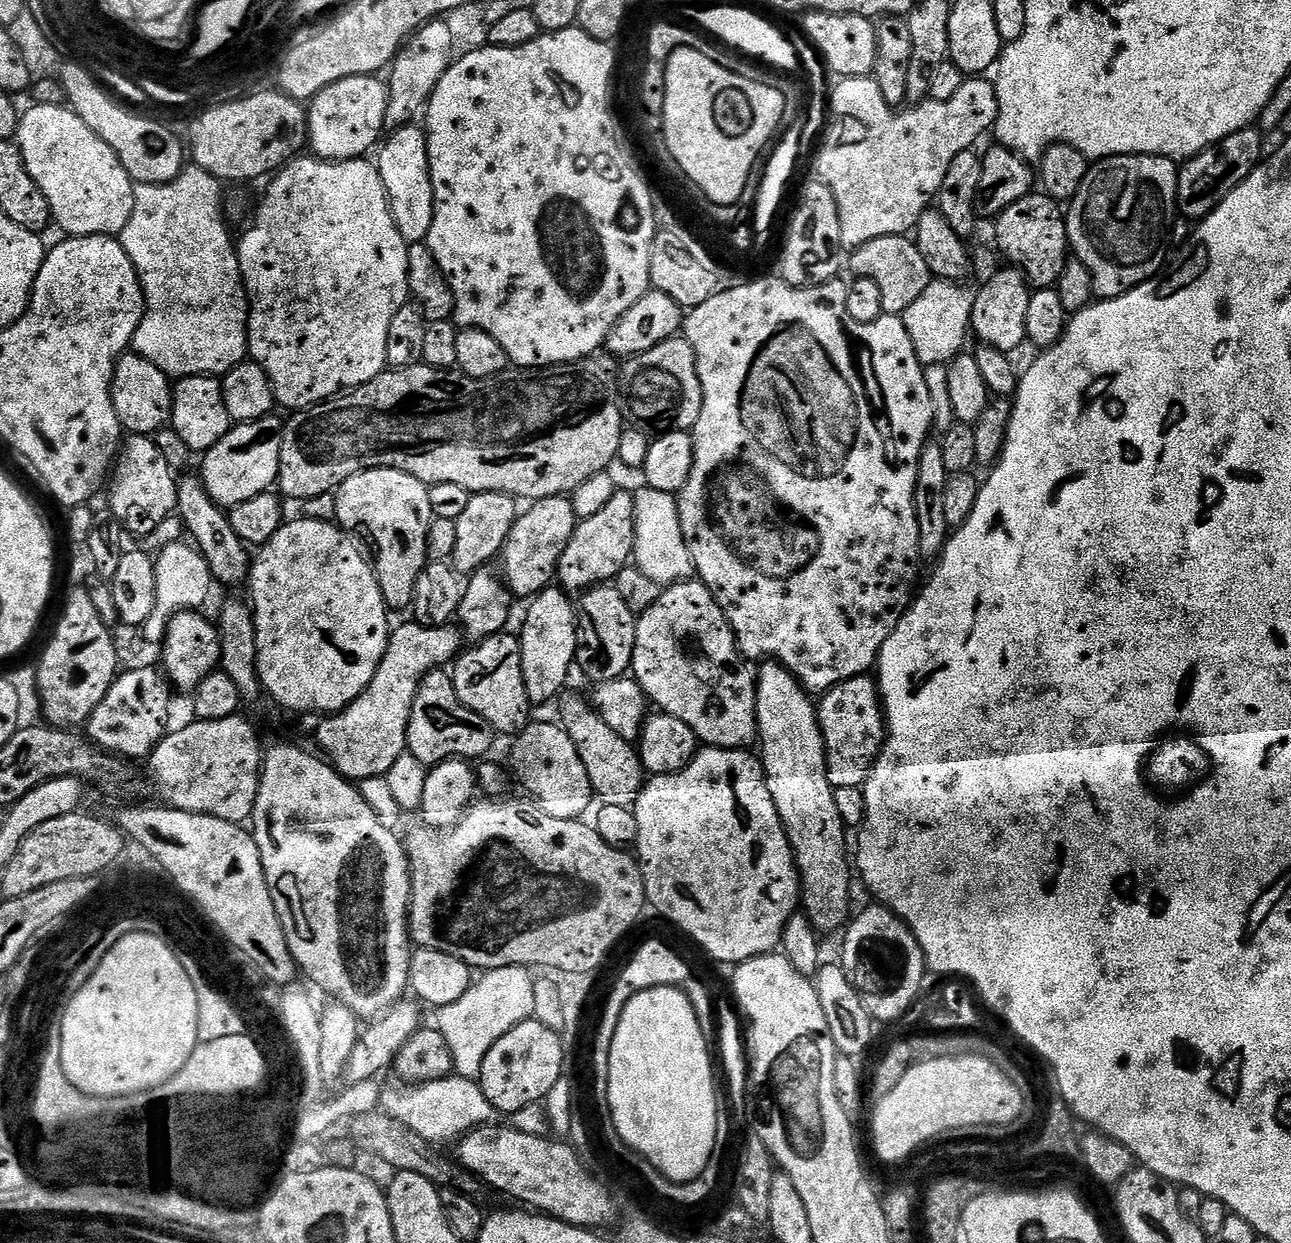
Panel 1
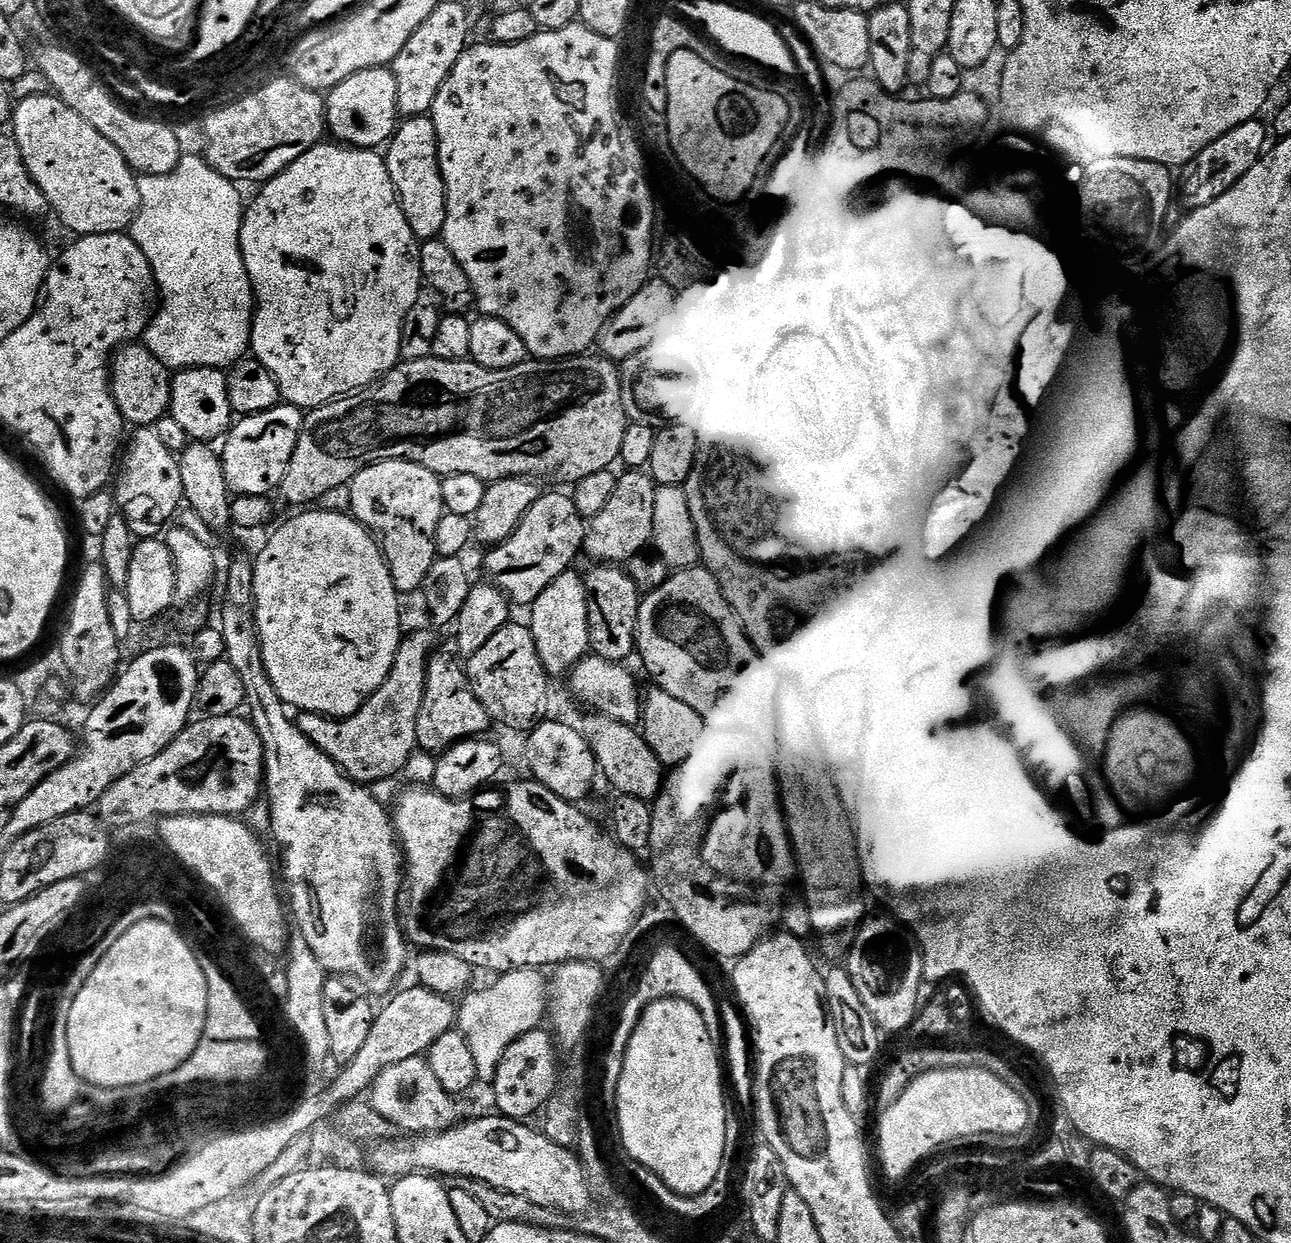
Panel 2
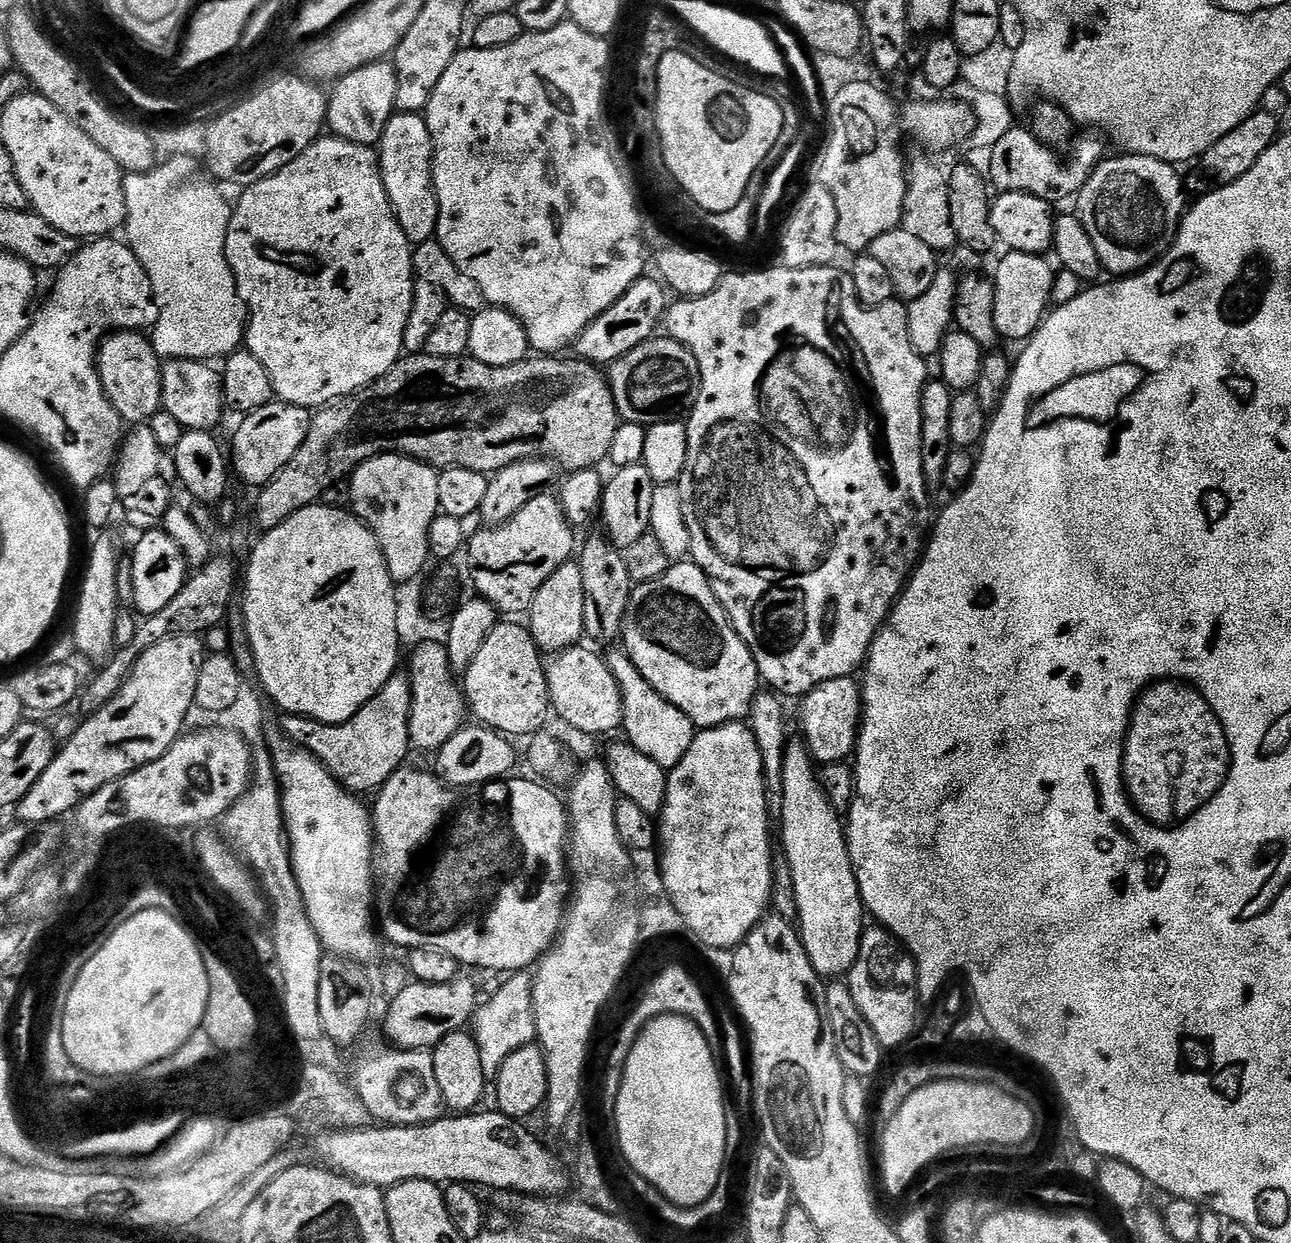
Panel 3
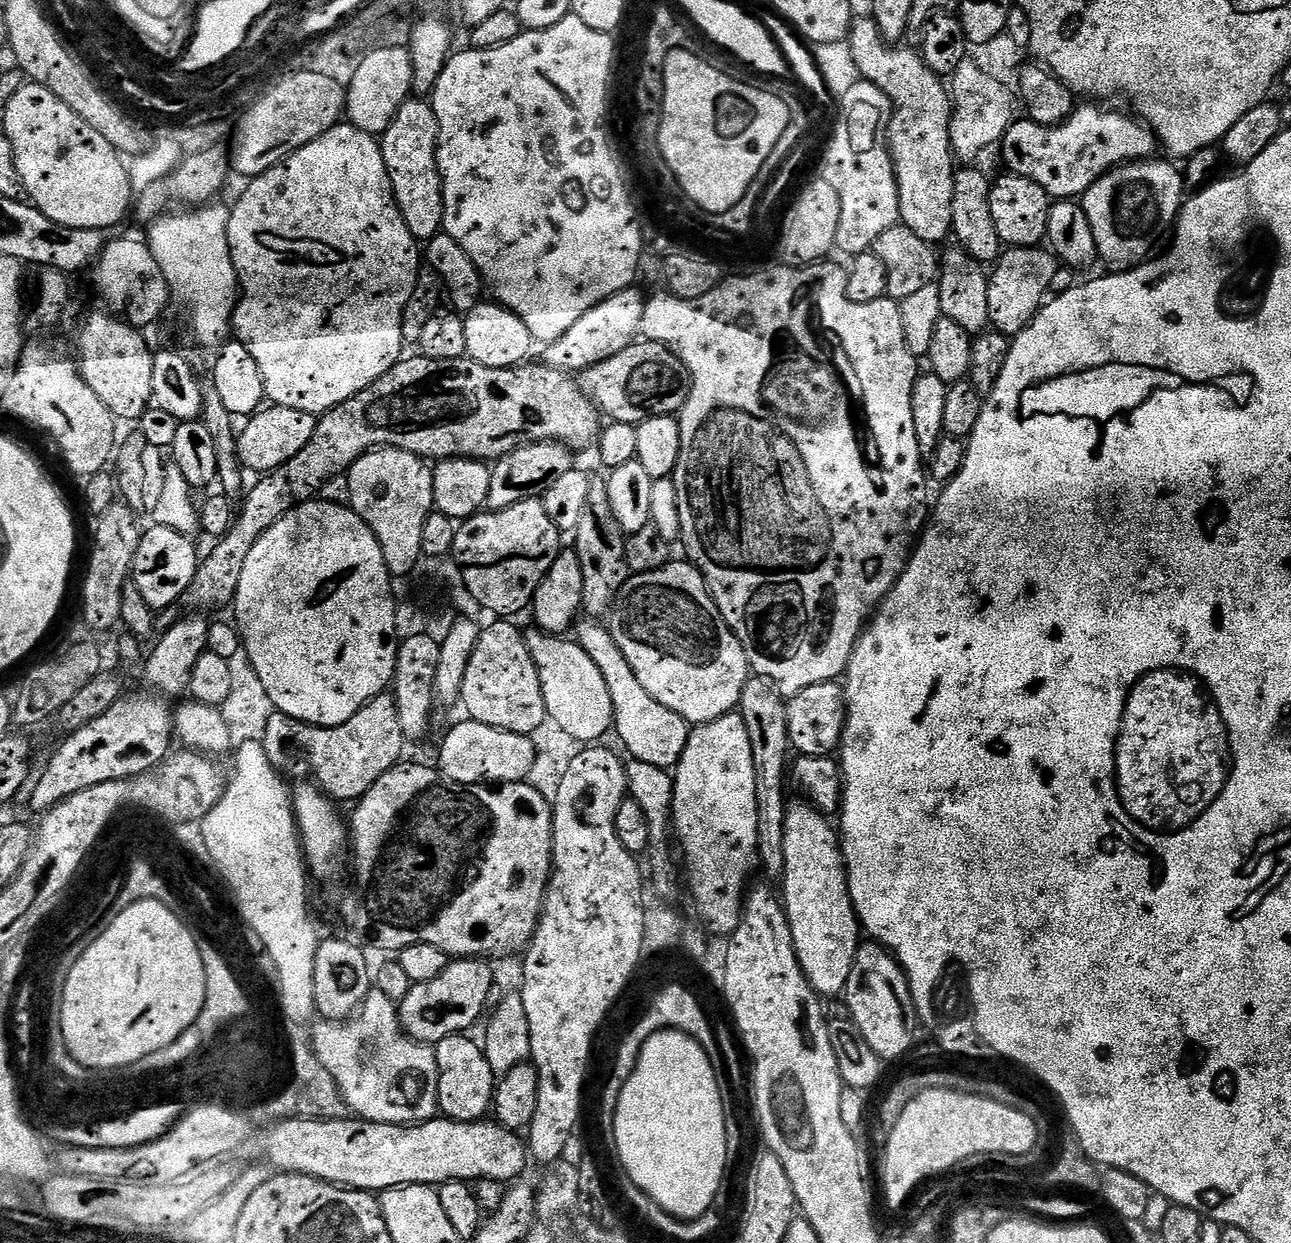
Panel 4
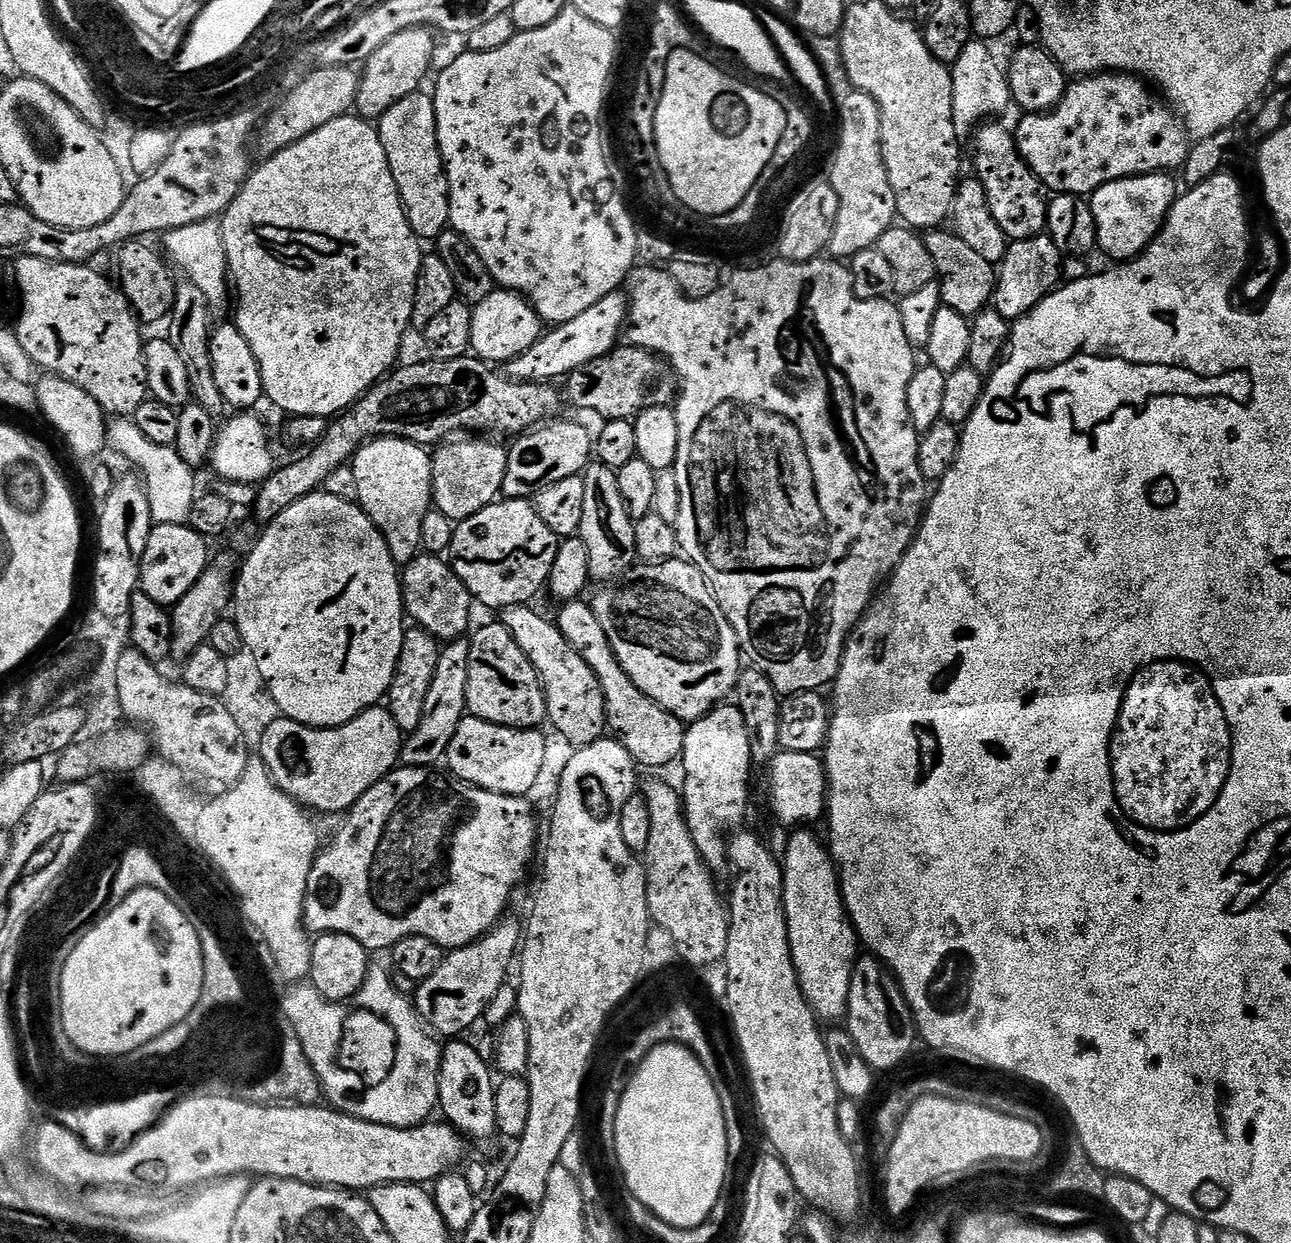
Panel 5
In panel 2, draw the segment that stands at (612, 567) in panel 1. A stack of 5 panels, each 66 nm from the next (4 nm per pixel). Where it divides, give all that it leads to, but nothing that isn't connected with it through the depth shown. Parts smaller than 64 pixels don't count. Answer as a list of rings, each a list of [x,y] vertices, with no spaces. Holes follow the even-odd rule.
[[[624,474],[616,481],[616,488],[610,494],[606,506],[596,516],[591,517],[588,533],[583,533],[582,548],[588,551],[592,562],[607,562],[616,566],[631,560],[645,551],[644,539],[650,536],[650,504],[644,501],[644,492],[636,485],[635,475]]]

